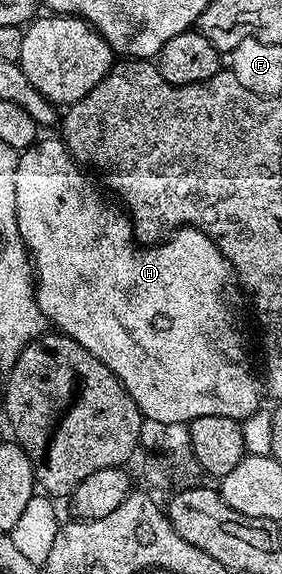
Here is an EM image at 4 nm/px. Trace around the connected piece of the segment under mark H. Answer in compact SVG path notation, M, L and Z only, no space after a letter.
M39 140L29 149L21 150L18 166L16 167L16 211L18 212L18 230L22 240L26 242L27 250L32 258L32 272L36 278L36 296L38 306L45 314L47 322L55 330L61 331L65 336L80 343L100 363L104 363L112 370L128 395L136 403L147 421L159 421L165 425L186 425L204 415L224 415L233 421L245 422L258 409L258 400L264 397L260 388L260 381L254 378L250 370L250 361L246 358L246 349L242 346L242 333L234 322L234 313L226 302L222 292L226 284L232 281L232 270L226 257L214 246L214 240L201 233L199 229L183 227L169 239L143 247L134 236L134 226L131 225L129 216L117 204L109 205L100 194L94 190L94 185L81 173L79 162L70 156L70 152L61 140Z

